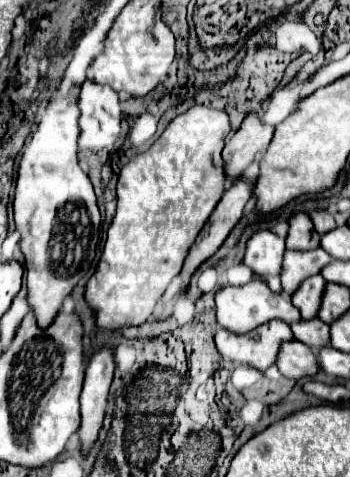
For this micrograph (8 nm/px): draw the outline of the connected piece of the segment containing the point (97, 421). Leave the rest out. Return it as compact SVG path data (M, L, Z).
M102 349L102 351L94 353L86 367L84 387L82 387L82 395L80 395L82 423L78 429L78 437L80 437L80 453L84 457L92 449L92 445L98 439L98 433L102 429L112 375L114 375L112 351Z

